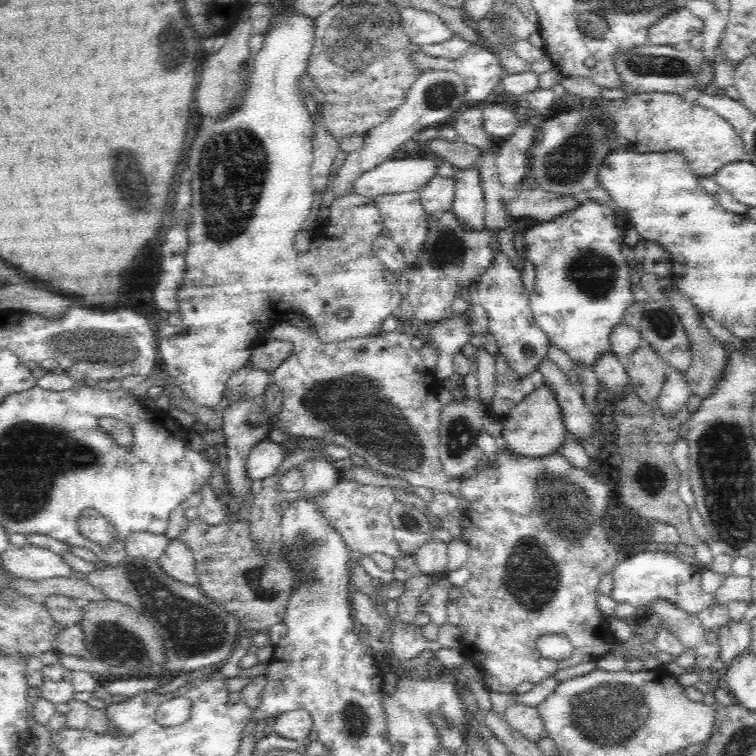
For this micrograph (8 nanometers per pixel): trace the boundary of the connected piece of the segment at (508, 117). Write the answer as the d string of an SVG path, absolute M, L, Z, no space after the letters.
M488 102L482 105L483 114L479 121L484 124L486 135L504 138L511 135L519 126L519 117L515 111L499 102Z

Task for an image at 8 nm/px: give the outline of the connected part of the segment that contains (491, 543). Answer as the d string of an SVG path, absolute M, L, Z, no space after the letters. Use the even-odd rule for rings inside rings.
M502 448L499 455L497 466L493 467L493 470L480 466L475 476L462 478L461 481L460 494L462 499L457 499L459 500L458 509L464 516L461 522L461 536L466 546L468 546L467 561L464 564L470 571L470 580L464 586L459 587L462 598L456 601L461 613L460 621L457 624L460 629L460 649L466 659L475 661L475 664L481 669L483 678L487 680L490 690L505 693L515 692L519 684L524 682L530 682L533 685L541 683L543 680L552 677L554 672L558 672L558 670L564 670L564 668L570 668L570 666L576 666L580 662L588 662L588 660L596 661L607 652L615 649L619 642L611 637L606 623L607 618L597 606L600 579L604 575L611 574L614 567L620 562L618 551L614 548L601 526L601 521L610 502L610 486L603 484L598 476L586 472L586 469L580 470L570 466L570 462L562 455L558 455L558 452L544 457L522 457L506 453L504 448ZM553 634L568 637L572 645L572 654L566 660L544 658L537 649L535 642L541 636Z

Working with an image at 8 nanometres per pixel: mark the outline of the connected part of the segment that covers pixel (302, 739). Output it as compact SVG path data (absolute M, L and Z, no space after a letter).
M298 708L277 716L272 732L304 745L312 728L314 728L312 715L307 710Z

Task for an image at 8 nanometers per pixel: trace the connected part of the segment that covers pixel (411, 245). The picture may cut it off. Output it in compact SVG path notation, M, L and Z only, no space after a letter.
M417 192L381 194L374 197L384 226L406 260L408 268L415 268L422 258L428 227L427 214Z

